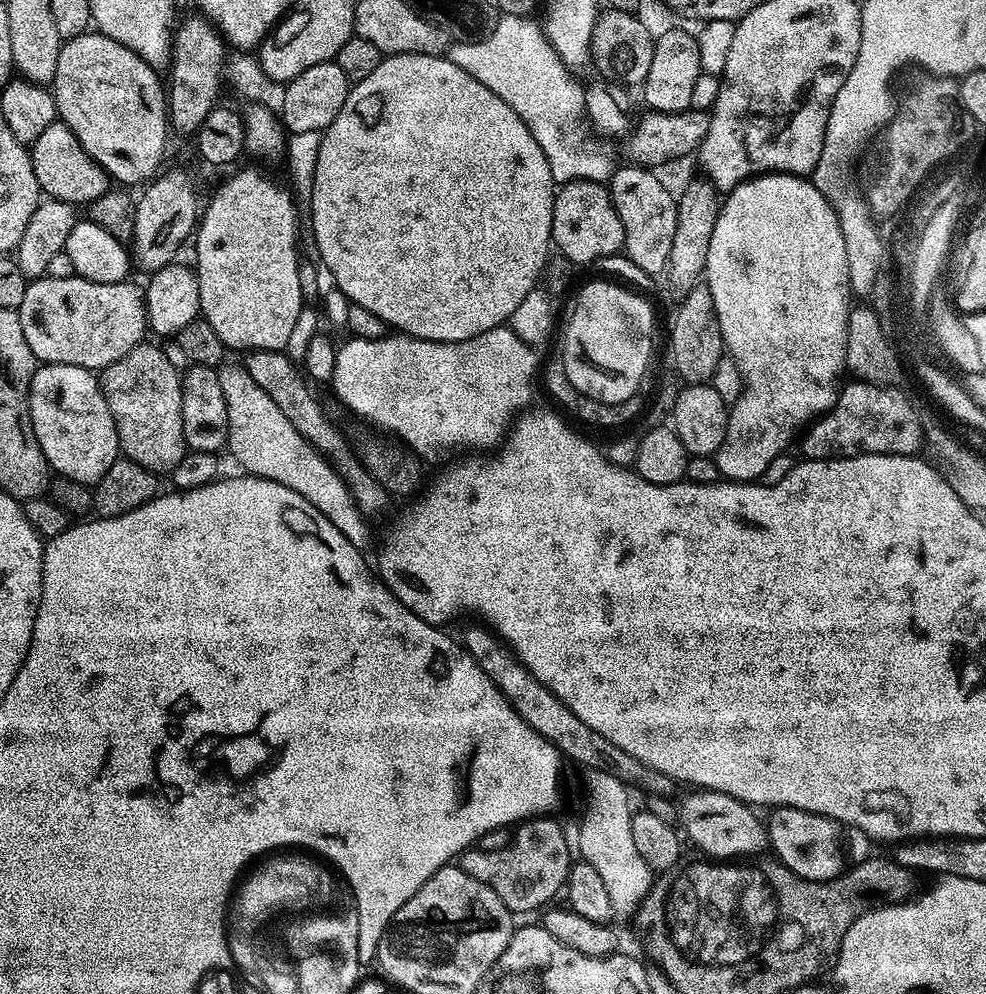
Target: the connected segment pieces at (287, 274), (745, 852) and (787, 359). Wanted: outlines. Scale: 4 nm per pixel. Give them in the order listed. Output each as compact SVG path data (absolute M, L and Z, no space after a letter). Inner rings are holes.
M244 168L236 172L216 193L212 201L205 203L202 215L198 220L198 236L200 232L200 265L195 265L194 271L198 278L198 294L200 295L200 316L214 328L215 334L224 344L225 349L242 348L241 350L256 349L258 351L281 351L287 349L290 334L294 331L294 322L298 322L298 314L306 307L306 294L302 290L300 281L300 266L302 252L297 246L296 235L300 232L300 220L296 217L297 201L287 187L283 188L276 180L271 180L264 172L256 168Z
M692 790L684 801L680 800L679 827L705 852L708 858L752 858L769 847L768 830L763 819L755 816L749 805L743 804L725 792Z
M761 174L739 184L723 197L714 232L710 237L706 285L710 294L713 295L714 310L717 311L718 326L721 327L721 337L724 340L727 355L731 356L742 370L746 385L742 397L743 406L733 407L729 411L726 438L714 457L721 477L725 481L759 481L770 462L786 452L792 431L799 424L807 425L809 421L827 412L836 403L838 389L842 384L842 380L839 380L840 371L843 373L846 368L844 359L846 358L846 338L848 337L848 310L850 307L848 299L853 299L854 296L850 282L850 266L846 258L846 242L842 240L842 229L839 224L832 203L816 189L816 185L812 183L811 179L802 176Z

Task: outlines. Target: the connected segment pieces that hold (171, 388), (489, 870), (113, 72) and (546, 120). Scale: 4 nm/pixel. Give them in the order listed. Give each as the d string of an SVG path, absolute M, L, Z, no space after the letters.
M151 342L130 350L126 358L103 369L99 377L114 426L118 430L120 451L138 466L157 474L171 474L186 451L182 430L182 376L172 360Z
M540 814L529 818L515 829L512 841L505 848L496 848L493 852L469 850L459 857L458 866L470 878L490 886L498 898L513 914L532 912L551 905L556 895L561 895L567 885L569 869L574 863L574 856L568 853L570 836L556 820L547 820L547 815Z
M98 30L83 32L82 35L75 36L73 40L65 40L61 43L57 72L52 76L50 83L50 91L55 96L56 101L56 115L76 135L78 142L86 150L86 154L90 154L90 158L94 158L94 162L101 164L115 183L116 180L120 183L117 185L128 186L124 184L140 183L143 185L145 182L151 181L161 171L162 165L160 163L164 160L164 147L168 144L168 136L170 137L170 121L168 119L166 88L165 85L160 85L160 76L161 73L157 69L151 68L141 56L134 54L134 50L122 46L122 42L114 42L114 38L104 36Z
M501 15L489 36L453 43L446 56L482 82L482 86L498 94L526 122L550 162L550 174L557 185L570 184L573 180L604 182L611 177L614 171L611 158L594 141L588 140L584 88L561 62L550 41L545 40L544 29L537 21L535 24L528 16Z

